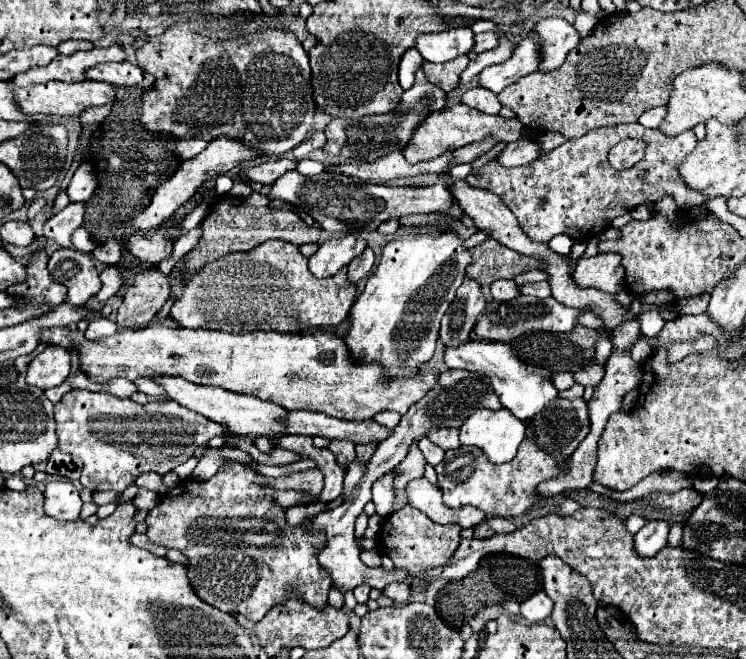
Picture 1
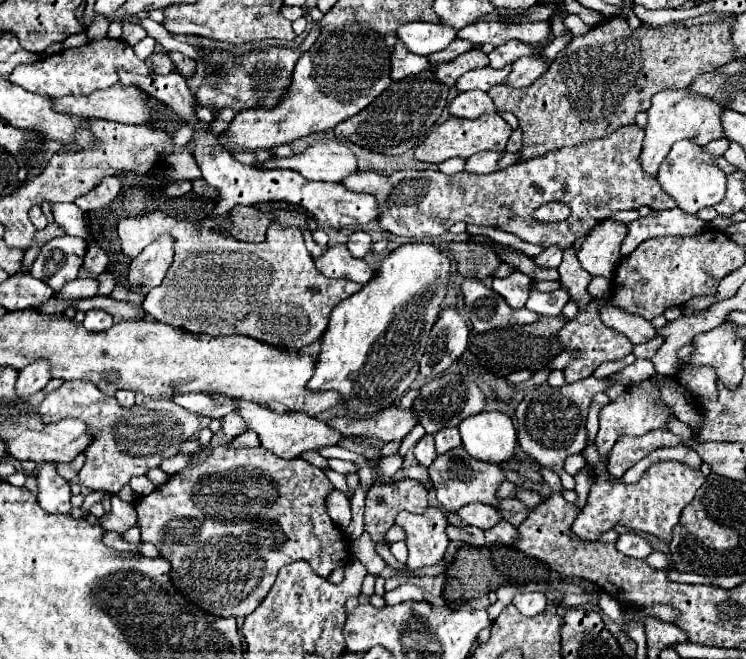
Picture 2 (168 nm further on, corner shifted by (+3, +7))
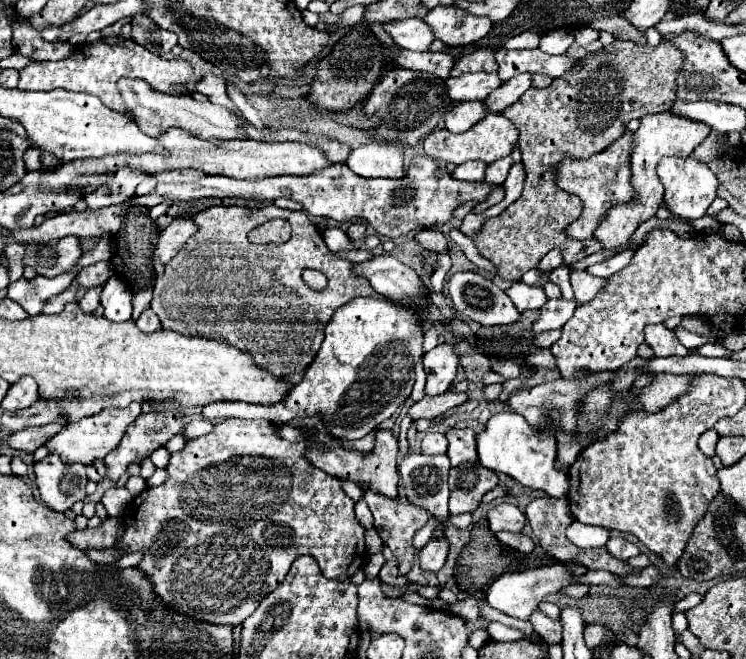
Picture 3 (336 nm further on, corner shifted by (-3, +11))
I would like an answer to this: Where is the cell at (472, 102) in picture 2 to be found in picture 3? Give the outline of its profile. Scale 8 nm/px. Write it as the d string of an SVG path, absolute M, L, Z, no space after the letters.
M459 102L445 114L445 128L453 134L467 132L487 114L483 102Z

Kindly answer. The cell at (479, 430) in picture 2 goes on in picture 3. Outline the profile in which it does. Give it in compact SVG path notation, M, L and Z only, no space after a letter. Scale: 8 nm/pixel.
M501 412L495 414L485 430L477 434L477 452L479 452L479 464L489 468L497 474L507 474L513 480L517 480L523 486L545 490L553 498L565 498L567 496L567 474L557 472L553 468L555 456L557 456L557 442L545 438L541 432L537 432L523 416L515 412Z

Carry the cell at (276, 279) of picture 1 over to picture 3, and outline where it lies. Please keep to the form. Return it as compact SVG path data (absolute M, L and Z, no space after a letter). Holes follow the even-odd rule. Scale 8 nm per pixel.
M215 206L197 214L193 220L197 222L199 230L187 240L179 254L169 264L165 264L165 272L157 278L153 286L151 308L159 316L161 328L173 330L183 336L201 336L233 344L235 348L249 352L255 364L271 372L275 378L289 380L309 368L311 360L321 348L325 326L339 306L351 302L357 296L379 298L379 294L371 288L365 276L353 274L353 262L339 258L327 248L323 234L303 210L291 212L277 206L265 206L259 210L239 206ZM273 218L283 218L293 226L291 240L285 244L251 244L247 240L247 234L255 226L265 224ZM303 268L323 272L327 276L325 290L311 290L301 278Z

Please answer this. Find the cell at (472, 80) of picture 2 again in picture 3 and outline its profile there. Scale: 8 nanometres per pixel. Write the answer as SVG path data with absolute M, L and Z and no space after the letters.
M473 72L473 74L461 74L457 78L447 78L447 94L451 100L463 102L463 100L485 100L493 88L501 86L499 76L487 74L487 72Z

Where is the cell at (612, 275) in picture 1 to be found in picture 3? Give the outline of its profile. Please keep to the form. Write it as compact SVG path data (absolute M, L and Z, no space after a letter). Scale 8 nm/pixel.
M659 112L659 114L647 114L641 120L639 130L633 134L633 152L631 152L631 186L635 190L635 196L629 204L615 204L605 212L605 220L601 220L599 228L595 230L595 238L603 244L605 250L623 248L629 244L631 234L637 230L639 224L647 222L655 216L659 206L663 204L663 188L659 184L659 176L655 172L659 160L663 156L689 156L697 144L701 144L707 134L709 126L701 122L691 122L687 118L675 116L671 112Z

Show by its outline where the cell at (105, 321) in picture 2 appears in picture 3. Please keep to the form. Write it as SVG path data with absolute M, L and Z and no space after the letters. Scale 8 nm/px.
M111 276L101 290L101 304L105 308L105 318L111 322L131 320L133 290L119 276Z

